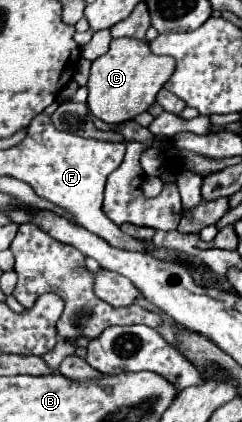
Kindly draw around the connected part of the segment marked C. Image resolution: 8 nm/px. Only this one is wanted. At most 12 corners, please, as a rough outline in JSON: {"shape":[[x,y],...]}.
{"shape":[[116,38],[92,62],[88,108],[108,124],[154,104],[176,60]]}

